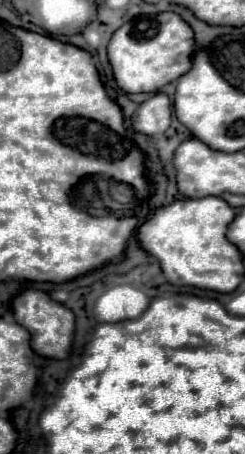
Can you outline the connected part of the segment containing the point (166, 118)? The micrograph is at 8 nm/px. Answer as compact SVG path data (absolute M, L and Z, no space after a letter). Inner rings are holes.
M155 94L141 102L131 116L133 130L139 134L155 136L169 128L171 124L171 100L165 94Z

